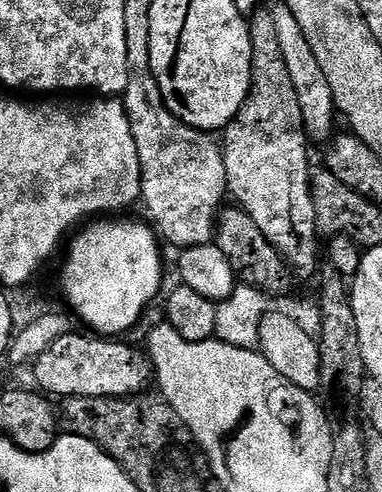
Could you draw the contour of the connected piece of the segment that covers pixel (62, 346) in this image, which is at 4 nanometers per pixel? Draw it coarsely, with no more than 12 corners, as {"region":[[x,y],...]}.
{"region":[[68,332],[34,362],[49,397],[127,398],[154,380],[147,351]]}

